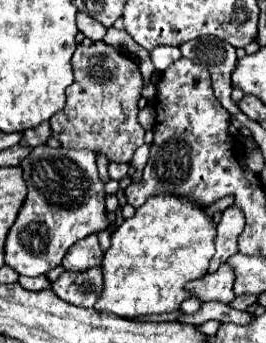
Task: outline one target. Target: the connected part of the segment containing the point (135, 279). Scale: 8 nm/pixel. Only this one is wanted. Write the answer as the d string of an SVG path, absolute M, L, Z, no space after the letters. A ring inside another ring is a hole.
M159 194L151 196L141 208L137 208L133 218L127 218L113 234L111 234L111 248L105 252L103 258L103 276L105 286L103 294L95 304L95 310L109 312L126 318L143 317L145 314L165 314L165 312L177 312L181 302L189 298L193 292L185 288L187 282L201 278L207 268L209 260L215 252L215 234L217 228L213 224L213 218L205 214L205 206L173 196L173 194Z

